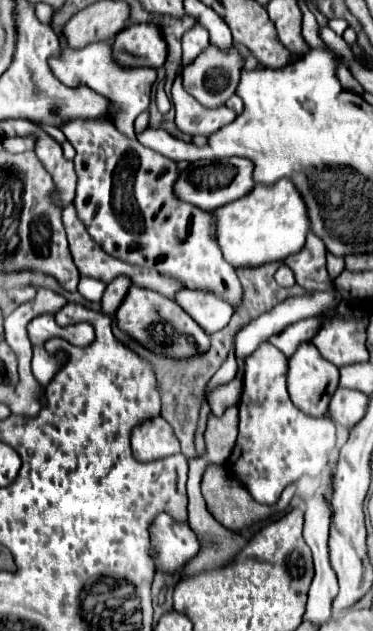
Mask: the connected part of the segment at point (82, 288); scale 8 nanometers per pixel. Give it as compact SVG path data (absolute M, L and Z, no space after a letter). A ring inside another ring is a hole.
M81 278L79 282L79 292L83 294L83 298L87 298L89 302L99 302L103 292L105 292L105 284L93 278Z

